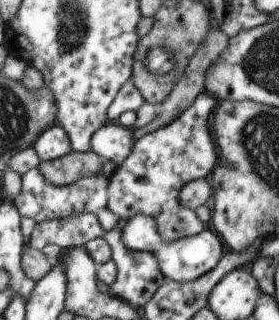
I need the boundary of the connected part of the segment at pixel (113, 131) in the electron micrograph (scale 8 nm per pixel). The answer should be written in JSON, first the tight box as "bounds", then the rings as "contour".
{"bounds":[90,123,132,165],"contour":[[[108,123],[108,127],[100,127],[94,135],[92,135],[92,141],[90,141],[90,149],[104,161],[114,161],[116,165],[120,165],[132,151],[132,129],[126,129],[122,127],[120,123]]]}

